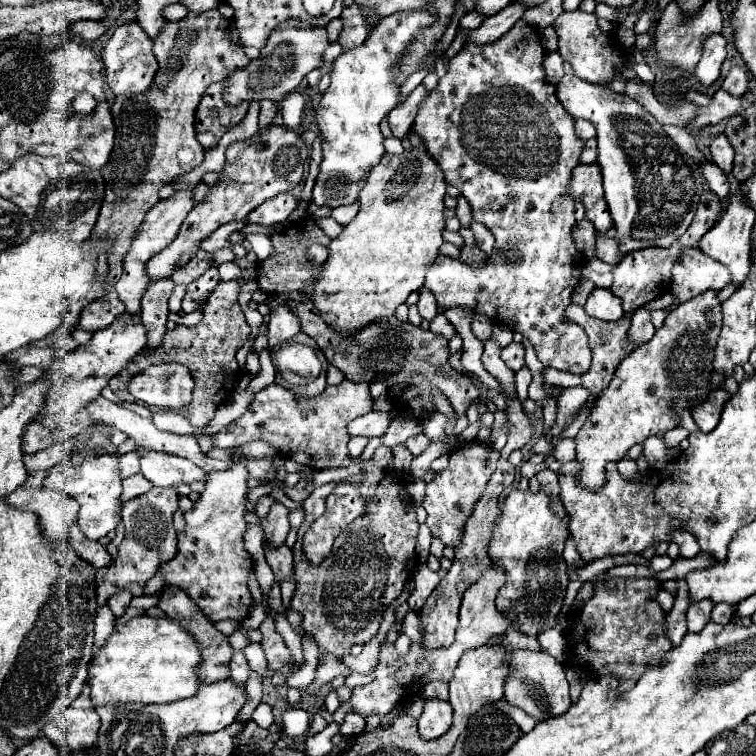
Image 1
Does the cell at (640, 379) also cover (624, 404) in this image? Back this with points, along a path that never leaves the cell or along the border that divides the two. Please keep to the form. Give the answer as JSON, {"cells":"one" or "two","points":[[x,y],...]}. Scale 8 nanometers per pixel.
{"cells":"one","points":[[627,404]]}

